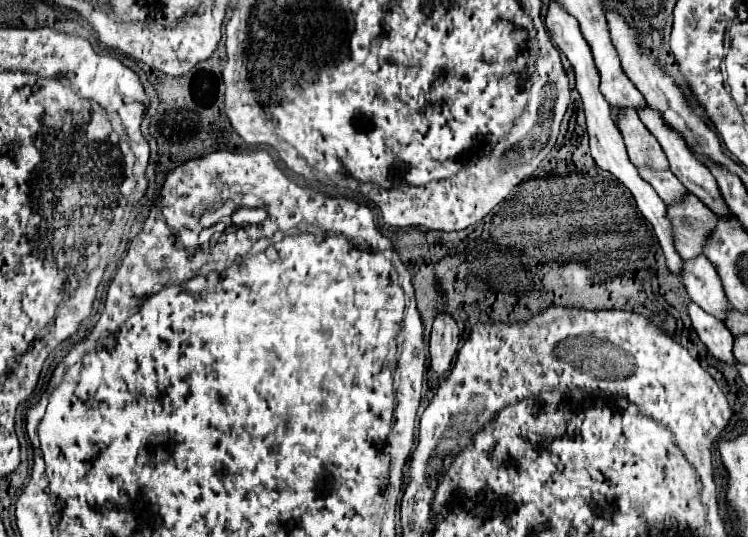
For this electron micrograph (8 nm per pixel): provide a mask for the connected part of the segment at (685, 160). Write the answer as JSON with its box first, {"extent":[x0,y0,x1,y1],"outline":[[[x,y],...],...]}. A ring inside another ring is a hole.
{"extent":[637,104,729,216],"outline":[[[649,104],[641,106],[641,108],[637,110],[637,114],[639,114],[641,122],[647,126],[647,130],[649,130],[649,132],[657,138],[657,142],[661,144],[661,148],[663,148],[667,160],[669,160],[669,168],[671,168],[671,172],[679,178],[679,182],[681,182],[691,194],[699,196],[701,202],[705,202],[705,206],[709,206],[713,212],[717,212],[717,214],[721,214],[721,216],[729,214],[729,212],[727,212],[727,206],[723,204],[723,198],[719,196],[719,188],[717,188],[717,184],[715,184],[715,178],[711,176],[711,172],[707,172],[707,168],[703,168],[703,164],[699,164],[695,158],[691,158],[691,152],[689,152],[683,136],[665,122],[663,114],[661,114],[659,110],[653,110]]]}

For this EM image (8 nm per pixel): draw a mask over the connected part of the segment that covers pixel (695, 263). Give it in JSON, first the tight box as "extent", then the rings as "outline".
{"extent":[681,254,729,320],"outline":[[[701,254],[689,260],[683,260],[681,266],[681,282],[689,294],[689,298],[701,306],[705,312],[719,316],[725,320],[725,312],[729,310],[729,302],[723,292],[723,284],[719,284],[719,274],[715,266]]]}

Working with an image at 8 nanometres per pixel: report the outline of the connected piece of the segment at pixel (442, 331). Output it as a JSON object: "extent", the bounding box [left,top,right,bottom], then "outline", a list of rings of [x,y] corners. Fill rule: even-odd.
{"extent":[429,314,459,376],"outline":[[[439,314],[433,322],[433,330],[429,338],[431,370],[437,376],[445,376],[445,372],[449,370],[457,346],[459,346],[459,328],[455,320],[447,314]]]}

